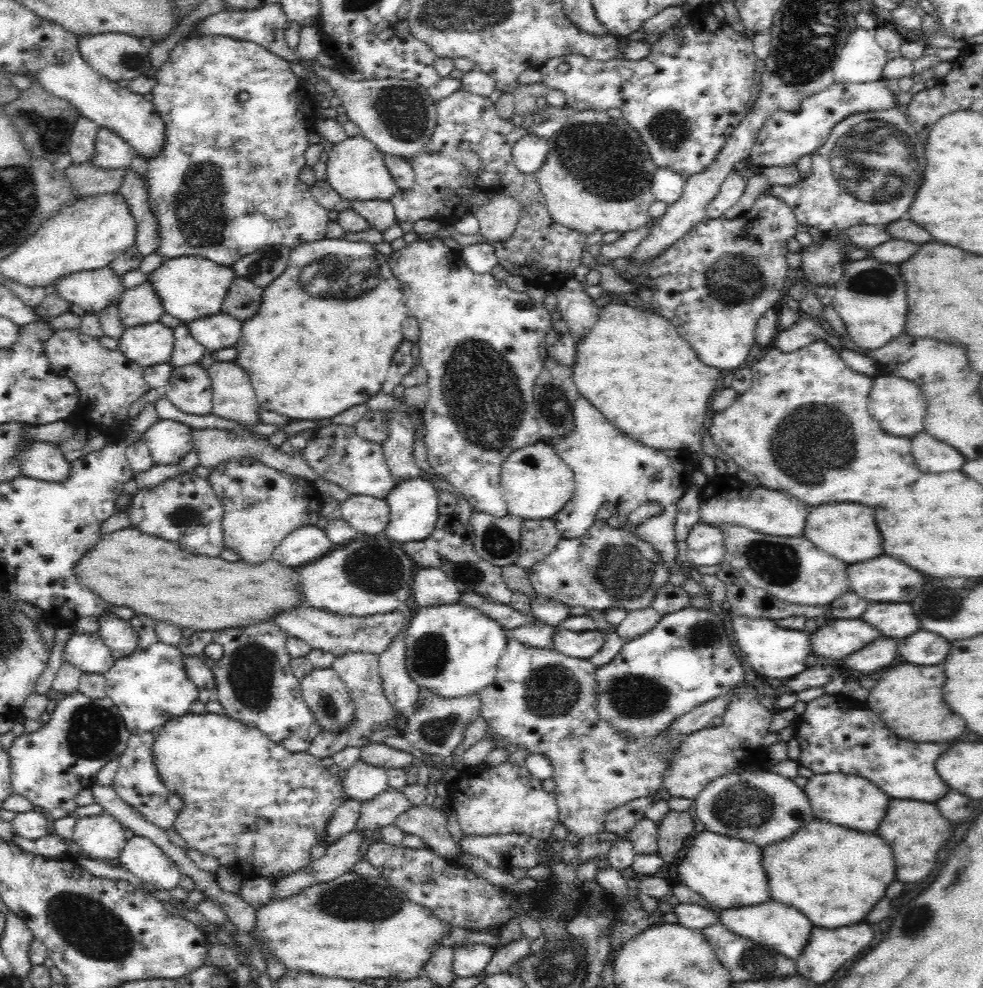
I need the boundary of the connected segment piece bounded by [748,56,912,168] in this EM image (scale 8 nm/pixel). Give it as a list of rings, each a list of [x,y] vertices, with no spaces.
[[[897,56],[884,64],[880,81],[860,84],[834,83],[817,95],[804,99],[797,113],[775,112],[758,132],[758,140],[753,144],[748,162],[758,168],[795,166],[798,158],[811,155],[818,146],[826,143],[834,124],[838,124],[846,116],[868,110],[886,110],[895,106],[894,97],[884,81],[895,78],[899,80],[905,76],[912,76],[912,61]]]

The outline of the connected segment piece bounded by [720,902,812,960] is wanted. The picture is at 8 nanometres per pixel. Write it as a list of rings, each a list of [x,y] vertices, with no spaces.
[[[764,902],[764,904],[756,904],[754,908],[722,910],[720,912],[720,922],[728,930],[732,930],[734,934],[750,938],[750,940],[760,942],[760,944],[770,944],[780,954],[784,954],[786,958],[792,958],[792,960],[798,958],[798,952],[802,952],[806,940],[810,938],[810,930],[812,930],[812,924],[806,916],[802,916],[796,908],[782,906],[778,902]]]

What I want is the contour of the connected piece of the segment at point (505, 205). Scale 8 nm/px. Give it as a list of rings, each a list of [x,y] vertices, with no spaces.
[[[506,196],[492,197],[475,214],[482,242],[492,245],[495,242],[508,240],[514,232],[520,212],[522,205],[518,201]]]

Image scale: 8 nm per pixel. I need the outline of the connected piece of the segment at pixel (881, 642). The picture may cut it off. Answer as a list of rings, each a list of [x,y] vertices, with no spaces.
[[[876,638],[874,644],[868,644],[866,648],[861,648],[852,652],[843,659],[843,664],[856,674],[870,674],[878,672],[876,668],[886,668],[892,666],[896,658],[896,640],[894,638]]]

